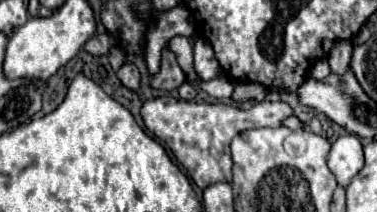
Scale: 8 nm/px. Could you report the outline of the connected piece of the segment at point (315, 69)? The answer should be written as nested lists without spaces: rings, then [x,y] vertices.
[[[317,59],[313,65],[311,65],[311,69],[309,69],[309,73],[315,77],[315,79],[325,79],[327,75],[329,75],[329,65],[327,65],[327,61],[325,59]]]

